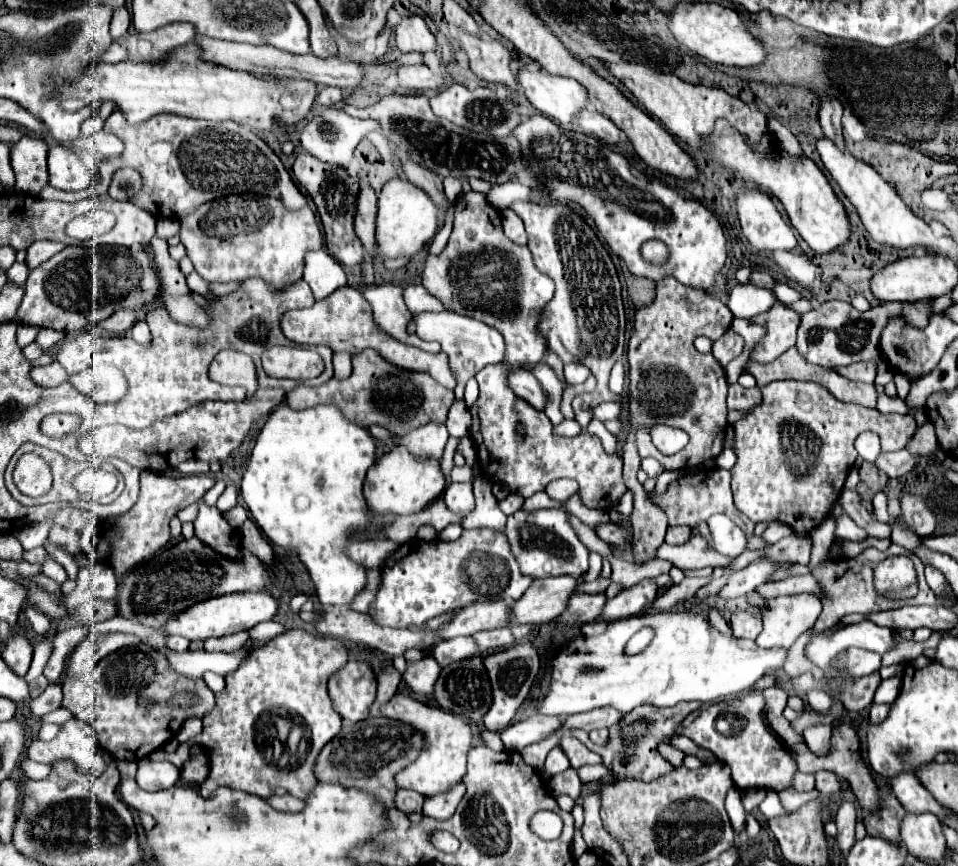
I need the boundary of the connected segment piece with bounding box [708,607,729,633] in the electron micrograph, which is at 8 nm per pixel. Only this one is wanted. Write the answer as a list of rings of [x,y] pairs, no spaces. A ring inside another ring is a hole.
[[[709,607],[708,618],[713,627],[716,627],[720,632],[728,632],[729,626],[722,615],[715,608]]]

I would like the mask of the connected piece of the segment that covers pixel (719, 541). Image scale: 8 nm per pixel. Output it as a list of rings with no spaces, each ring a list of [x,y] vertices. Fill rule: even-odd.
[[[712,515],[708,519],[708,527],[712,533],[714,549],[724,555],[740,555],[746,547],[748,537],[724,515]]]

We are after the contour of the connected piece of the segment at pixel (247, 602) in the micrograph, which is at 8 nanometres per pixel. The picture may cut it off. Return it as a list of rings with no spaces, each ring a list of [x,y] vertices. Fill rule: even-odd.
[[[246,591],[232,593],[226,597],[214,597],[214,601],[202,601],[202,605],[192,605],[182,611],[176,619],[170,619],[164,627],[166,635],[180,635],[190,641],[204,641],[210,637],[224,637],[238,631],[248,631],[260,621],[270,621],[278,613],[278,599],[268,591]]]

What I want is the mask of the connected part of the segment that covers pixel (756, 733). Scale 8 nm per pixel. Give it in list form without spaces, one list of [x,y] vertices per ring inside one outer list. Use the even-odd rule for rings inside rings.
[[[750,691],[750,693],[746,693],[746,695],[742,695],[742,697],[738,697],[738,699],[732,699],[732,701],[718,701],[718,703],[706,703],[706,705],[702,705],[700,707],[700,715],[694,719],[694,723],[690,725],[690,727],[686,727],[684,729],[684,735],[686,737],[690,737],[698,747],[704,747],[704,749],[708,749],[708,751],[712,751],[722,763],[726,763],[730,769],[732,769],[732,779],[734,779],[734,783],[736,783],[736,787],[738,789],[752,789],[752,787],[772,787],[772,789],[776,789],[776,791],[782,791],[782,789],[788,789],[790,785],[792,785],[792,781],[794,781],[794,775],[796,775],[796,771],[798,771],[798,765],[796,765],[796,761],[794,761],[794,757],[790,755],[790,751],[788,749],[784,749],[784,743],[772,733],[772,729],[768,727],[768,723],[766,723],[766,719],[764,719],[764,705],[766,705],[766,701],[764,701],[764,695],[760,693],[760,691]],[[734,707],[740,707],[740,715],[734,715],[732,713],[732,709]],[[728,713],[732,713],[732,735],[722,735],[722,733],[718,733],[716,731],[716,725],[714,725],[714,721],[718,719],[718,717],[726,717]]]

